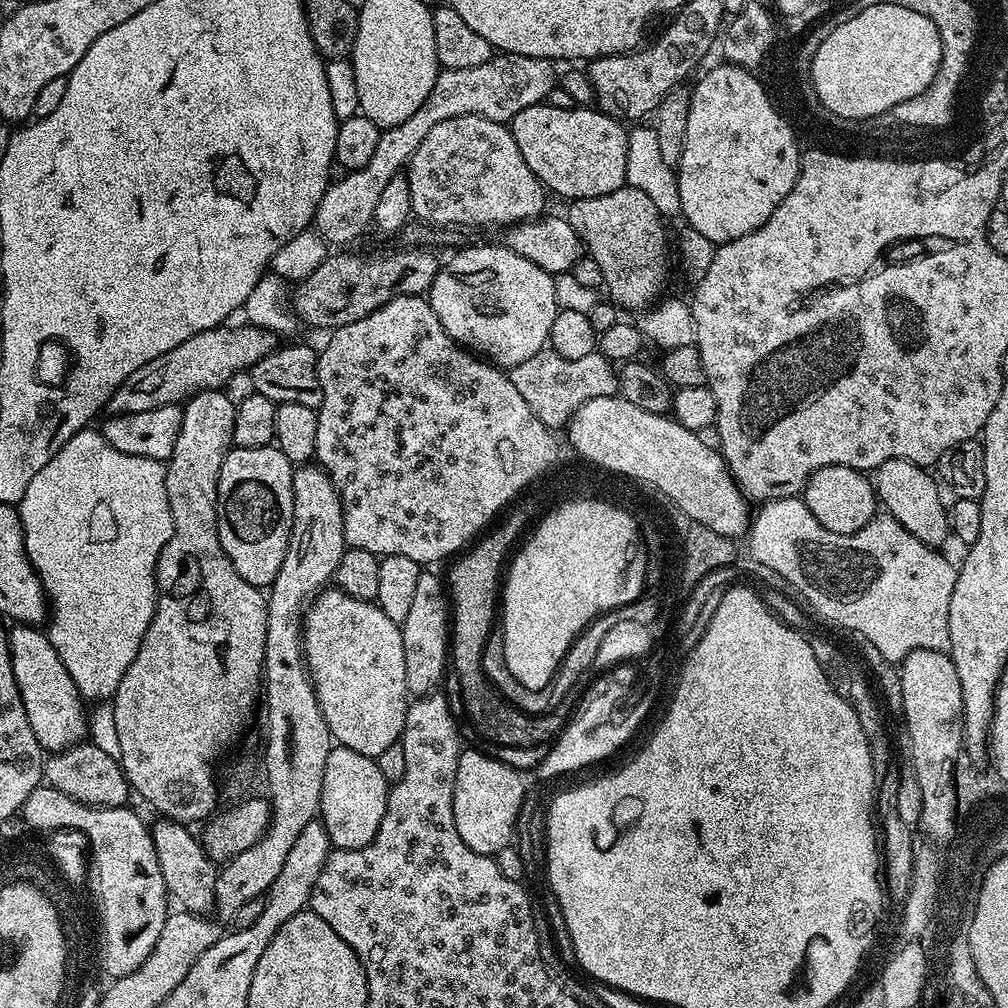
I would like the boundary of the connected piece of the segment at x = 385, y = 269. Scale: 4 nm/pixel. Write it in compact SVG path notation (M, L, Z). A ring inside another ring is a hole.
M408 248L389 256L336 256L330 254L307 278L295 285L290 308L312 328L335 330L366 318L399 296L424 296L434 282L442 260L428 248ZM304 319L304 320L303 320Z

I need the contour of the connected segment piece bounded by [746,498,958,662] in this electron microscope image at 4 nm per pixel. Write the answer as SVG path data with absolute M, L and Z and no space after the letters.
M803 499L766 500L759 508L760 513L757 516L755 513L748 525L747 555L770 566L773 577L780 579L781 576L786 583L793 584L818 615L837 624L840 630L866 634L878 646L882 658L891 662L905 660L919 648L943 649L947 645L950 638L950 594L954 594L958 568L943 556L943 551L918 542L910 530L887 514L878 514L854 534L834 534L810 514Z

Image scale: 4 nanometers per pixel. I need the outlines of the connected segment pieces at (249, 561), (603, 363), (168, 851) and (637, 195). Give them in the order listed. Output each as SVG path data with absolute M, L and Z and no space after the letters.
M275 446L267 448L233 447L218 474L216 521L222 550L230 558L234 570L256 588L267 589L274 582L286 558L292 537L294 466Z
M545 350L534 354L534 358L526 358L526 362L518 362L508 373L510 382L518 394L522 394L526 406L534 410L534 414L546 427L553 430L563 429L579 408L599 396L617 395L617 369L613 361L597 350L586 354L586 358L564 360L562 354Z
M167 818L157 819L157 824L151 825L152 842L154 844L154 854L158 856L158 867L162 870L162 882L166 882L166 890L173 901L176 900L181 909L186 912L197 914L208 914L213 911L216 902L216 874L217 865L208 859L207 854L197 833L192 833L187 823L179 820L169 820Z
M625 186L614 190L614 194L573 200L567 205L566 218L574 226L574 234L578 234L583 251L598 262L604 288L621 309L644 310L655 305L668 276L664 220L651 198L647 191Z

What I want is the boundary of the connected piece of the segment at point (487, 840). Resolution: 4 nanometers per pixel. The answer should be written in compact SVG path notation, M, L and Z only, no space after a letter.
M461 751L454 782L454 826L470 850L495 857L509 847L516 834L516 819L524 801L524 780L508 764L484 752Z

